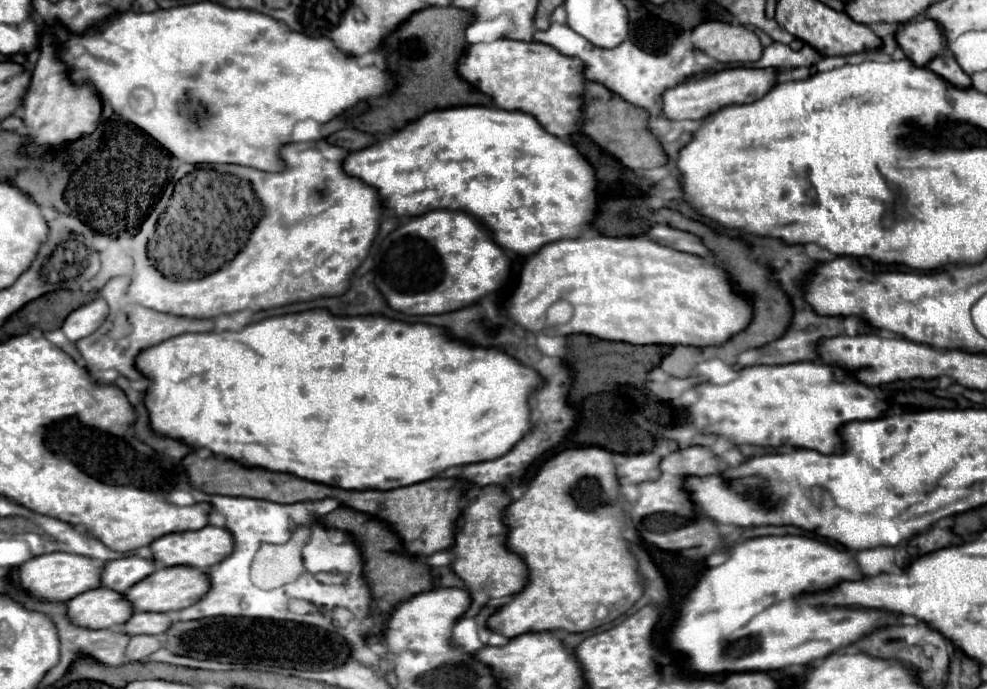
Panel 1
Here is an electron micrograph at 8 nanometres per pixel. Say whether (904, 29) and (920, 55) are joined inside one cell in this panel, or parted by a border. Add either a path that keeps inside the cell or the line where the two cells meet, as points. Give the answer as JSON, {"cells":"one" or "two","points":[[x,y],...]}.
{"cells":"one","points":[[911,45]]}

